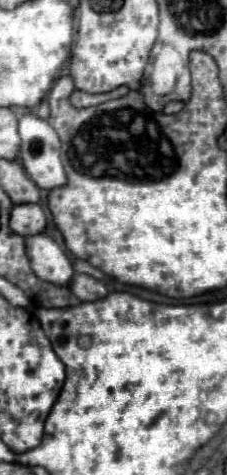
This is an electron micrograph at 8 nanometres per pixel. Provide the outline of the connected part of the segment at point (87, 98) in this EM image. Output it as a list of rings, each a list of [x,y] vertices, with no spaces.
[[[119,89],[104,94],[88,94],[75,90],[71,94],[71,104],[73,104],[75,108],[89,108],[89,106],[97,106],[103,102],[117,99],[121,96],[121,91]]]

